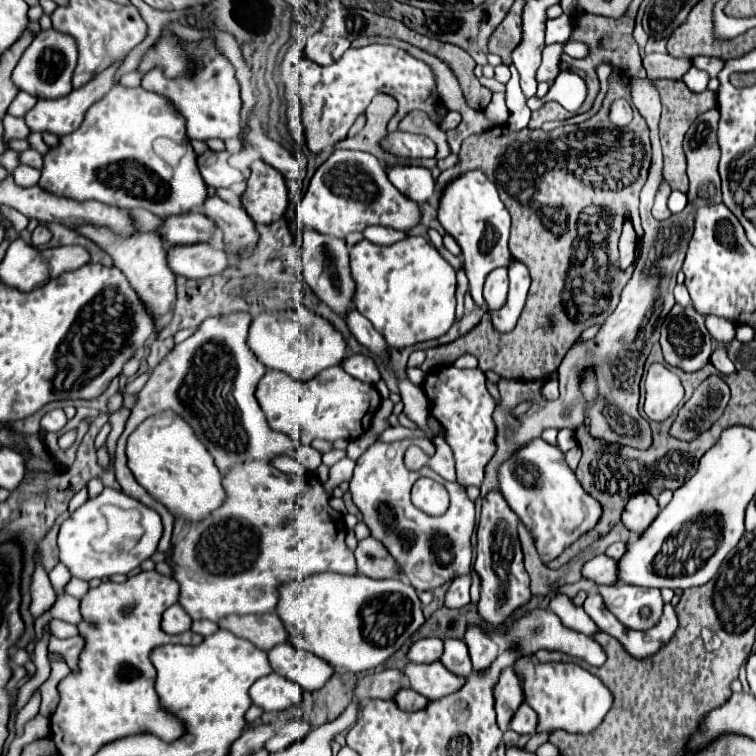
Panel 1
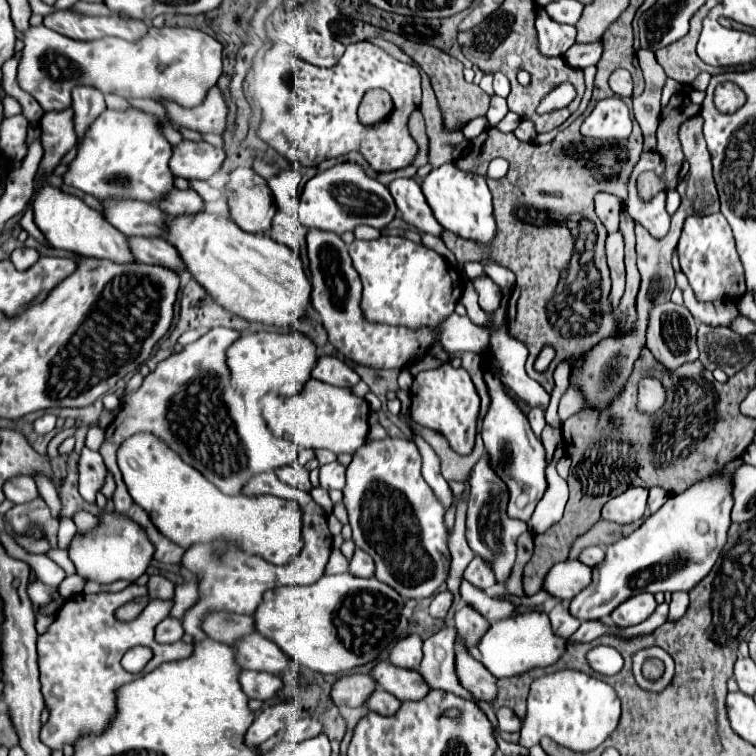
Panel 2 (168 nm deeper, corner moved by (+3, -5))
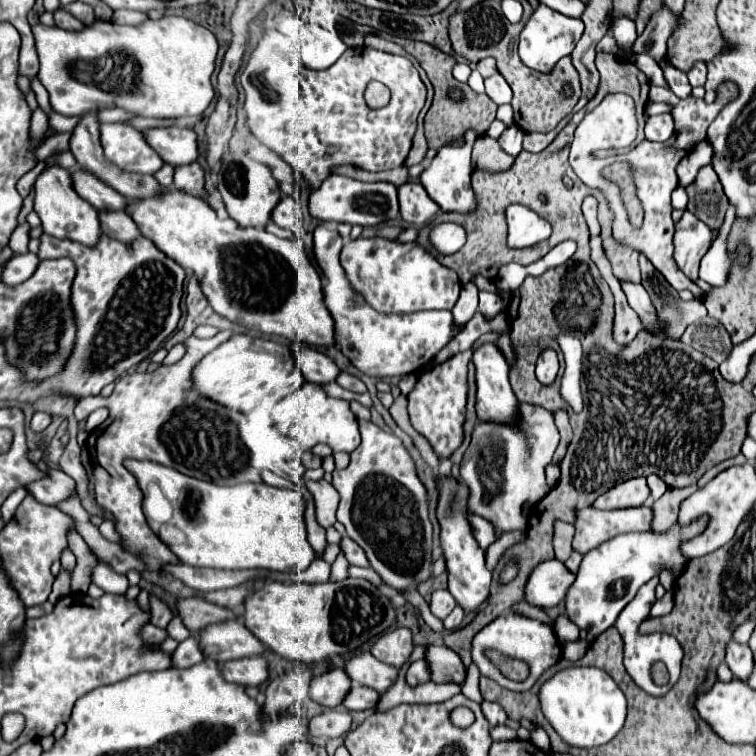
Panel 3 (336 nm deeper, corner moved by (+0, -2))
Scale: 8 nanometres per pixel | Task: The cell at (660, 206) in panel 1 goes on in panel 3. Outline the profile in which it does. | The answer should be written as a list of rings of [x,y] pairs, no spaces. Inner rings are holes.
[[[726,83],[720,91],[718,91],[718,99],[714,101],[716,105],[706,105],[704,99],[696,99],[694,95],[686,97],[686,99],[678,99],[672,91],[658,91],[658,87],[650,87],[650,101],[656,101],[656,103],[666,103],[672,107],[672,117],[674,117],[674,135],[664,141],[664,143],[650,143],[650,141],[642,141],[638,143],[632,151],[624,153],[624,155],[614,155],[614,157],[608,157],[610,163],[616,163],[616,161],[628,161],[632,165],[632,179],[634,179],[634,187],[636,187],[636,195],[642,203],[642,209],[644,209],[644,223],[640,229],[632,229],[630,223],[628,223],[628,215],[626,211],[622,209],[622,203],[620,203],[620,195],[616,195],[614,187],[608,185],[606,181],[594,177],[594,159],[586,161],[586,155],[590,155],[590,151],[582,151],[582,143],[578,143],[578,139],[572,141],[570,145],[570,165],[574,169],[574,173],[580,177],[580,181],[592,189],[600,189],[604,199],[608,201],[608,207],[612,209],[614,213],[614,223],[612,223],[612,237],[614,241],[622,243],[622,245],[628,245],[628,247],[634,247],[636,251],[644,253],[652,265],[656,267],[656,271],[660,271],[664,275],[664,279],[676,289],[676,291],[682,291],[682,289],[690,289],[694,293],[696,299],[702,299],[704,297],[704,291],[700,287],[696,287],[690,279],[686,279],[686,275],[682,275],[682,271],[676,267],[674,259],[672,259],[672,235],[674,235],[674,221],[670,217],[670,211],[672,211],[672,205],[670,205],[670,193],[678,187],[678,177],[676,177],[676,165],[680,163],[682,157],[686,157],[694,145],[698,141],[702,141],[706,137],[706,129],[708,125],[714,121],[714,117],[718,115],[718,109],[722,109],[730,99],[734,99],[738,93],[736,85],[734,83]]]

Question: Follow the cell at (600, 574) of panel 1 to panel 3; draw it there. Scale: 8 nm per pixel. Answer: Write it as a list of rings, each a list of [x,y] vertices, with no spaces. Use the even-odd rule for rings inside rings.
[[[550,559],[534,567],[530,573],[530,581],[526,581],[524,601],[528,605],[548,609],[564,601],[568,587],[572,585],[574,575],[566,569],[564,563]]]

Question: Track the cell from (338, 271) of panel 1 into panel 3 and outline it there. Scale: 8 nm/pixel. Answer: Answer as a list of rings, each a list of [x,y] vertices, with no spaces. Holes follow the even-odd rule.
[[[318,225],[314,231],[314,255],[324,271],[328,283],[324,287],[324,301],[336,323],[336,343],[340,351],[352,361],[356,369],[370,377],[396,377],[420,371],[434,355],[458,333],[452,323],[450,311],[418,311],[418,313],[378,313],[374,311],[346,281],[340,267],[342,237],[334,227]]]

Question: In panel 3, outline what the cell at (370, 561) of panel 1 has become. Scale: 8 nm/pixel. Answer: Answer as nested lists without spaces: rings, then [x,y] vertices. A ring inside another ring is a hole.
[[[342,537],[340,549],[344,553],[344,557],[348,559],[350,565],[358,565],[358,567],[368,567],[368,559],[364,555],[364,551],[358,547],[358,543],[354,543],[350,537]]]

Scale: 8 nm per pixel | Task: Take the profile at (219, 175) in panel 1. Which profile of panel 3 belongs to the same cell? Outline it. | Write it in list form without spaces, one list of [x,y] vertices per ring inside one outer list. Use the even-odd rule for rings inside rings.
[[[170,125],[170,127],[156,127],[144,131],[146,143],[162,157],[164,163],[170,165],[188,165],[194,163],[198,157],[196,133],[186,127]]]

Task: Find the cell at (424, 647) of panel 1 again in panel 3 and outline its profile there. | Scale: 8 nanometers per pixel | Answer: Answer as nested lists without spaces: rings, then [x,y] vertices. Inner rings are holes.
[[[394,629],[394,631],[388,631],[384,633],[372,647],[370,647],[370,653],[380,659],[382,663],[388,663],[392,667],[402,667],[410,653],[412,653],[414,645],[412,645],[412,633],[410,629]]]

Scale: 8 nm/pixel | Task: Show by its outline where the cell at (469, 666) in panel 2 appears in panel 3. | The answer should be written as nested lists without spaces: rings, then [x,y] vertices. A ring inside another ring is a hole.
[[[428,645],[424,655],[434,683],[462,683],[466,679],[462,659],[452,649],[444,645]]]

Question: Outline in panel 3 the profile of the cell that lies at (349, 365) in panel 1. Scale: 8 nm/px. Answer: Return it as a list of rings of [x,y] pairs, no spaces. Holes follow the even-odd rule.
[[[294,341],[294,343],[290,343],[290,351],[296,359],[298,369],[302,371],[302,375],[308,383],[318,383],[318,385],[330,383],[340,373],[336,363],[318,349],[312,349],[312,347],[306,347],[306,345]]]

